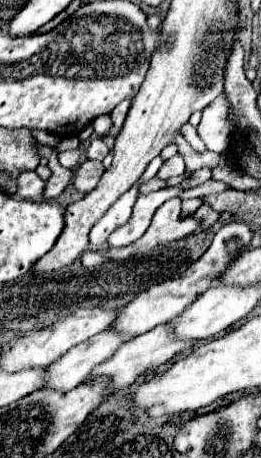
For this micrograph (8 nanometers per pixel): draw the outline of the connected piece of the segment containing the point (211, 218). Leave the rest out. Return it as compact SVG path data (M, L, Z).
M202 205L202 207L200 207L196 213L194 213L194 217L202 221L202 227L200 227L198 231L208 229L210 225L214 225L214 223L218 221L218 213L216 213L212 207L208 207L208 205Z

